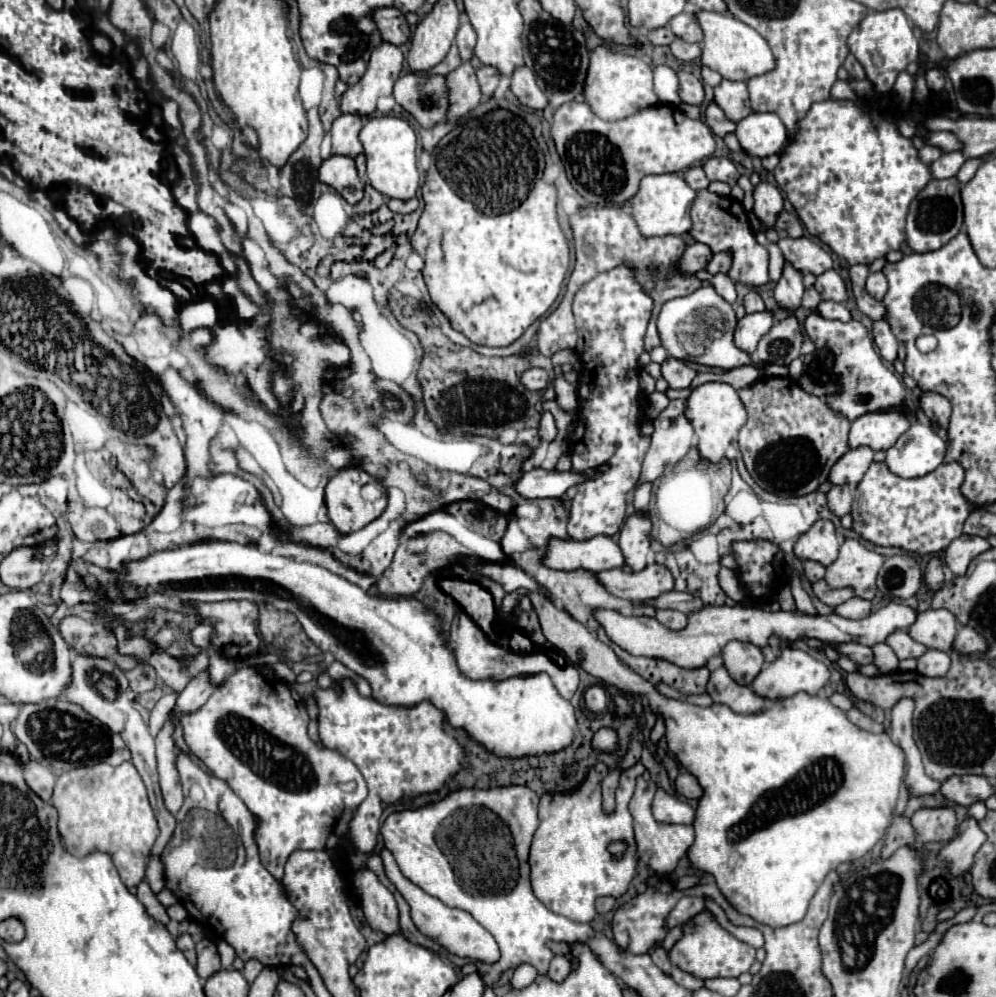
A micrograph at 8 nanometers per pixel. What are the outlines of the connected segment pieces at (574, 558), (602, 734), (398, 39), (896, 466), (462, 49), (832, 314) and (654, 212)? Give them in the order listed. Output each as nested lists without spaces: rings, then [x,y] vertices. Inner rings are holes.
[[[597,535],[587,541],[549,539],[541,563],[557,571],[589,569],[599,573],[599,571],[623,567],[625,561],[619,551],[619,545],[611,537]]]
[[[601,729],[595,737],[593,737],[593,745],[595,749],[603,749],[603,751],[611,751],[617,743],[617,735],[613,729]]]
[[[379,7],[373,11],[373,21],[383,37],[383,41],[401,45],[409,39],[409,25],[405,21],[405,15],[395,7]]]
[[[919,421],[911,423],[909,431],[887,449],[885,465],[889,471],[903,479],[917,479],[935,471],[945,459],[947,445],[931,425]]]
[[[463,23],[457,31],[457,47],[459,47],[459,53],[461,53],[461,61],[471,61],[473,59],[473,49],[475,49],[475,41],[477,41],[477,35],[471,27],[471,23]]]
[[[821,301],[817,311],[825,319],[839,319],[839,321],[849,321],[851,319],[851,313],[847,311],[847,307],[843,303],[835,303],[835,301]]]
[[[677,173],[665,175],[645,175],[641,179],[639,191],[631,197],[631,215],[645,237],[659,235],[685,235],[691,227],[689,209],[695,199],[695,191]]]

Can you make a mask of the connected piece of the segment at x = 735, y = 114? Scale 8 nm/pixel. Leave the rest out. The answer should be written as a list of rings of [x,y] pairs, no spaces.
[[[723,79],[715,87],[715,103],[723,109],[725,117],[733,123],[739,123],[751,113],[749,95],[745,81],[727,81]]]

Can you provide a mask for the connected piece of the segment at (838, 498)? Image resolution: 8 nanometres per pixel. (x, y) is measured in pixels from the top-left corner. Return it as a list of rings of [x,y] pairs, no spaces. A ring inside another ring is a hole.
[[[833,485],[831,491],[827,493],[829,499],[829,511],[833,511],[833,515],[843,517],[851,511],[851,489],[847,485]]]

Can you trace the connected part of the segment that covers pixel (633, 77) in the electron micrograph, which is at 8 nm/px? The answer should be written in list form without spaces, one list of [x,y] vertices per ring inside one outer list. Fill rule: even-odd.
[[[603,45],[595,47],[589,57],[589,71],[585,77],[585,101],[593,109],[593,113],[605,121],[617,121],[633,115],[639,109],[657,105],[659,99],[653,93],[653,73],[651,67],[633,55],[611,51]]]

